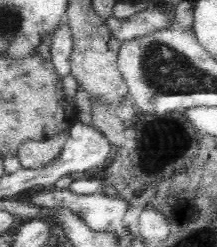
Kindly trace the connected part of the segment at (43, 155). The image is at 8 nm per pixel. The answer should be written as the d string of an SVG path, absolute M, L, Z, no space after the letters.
M61 132L47 142L25 140L18 149L18 157L23 168L33 169L45 166L59 156L64 143L68 140L68 132Z

